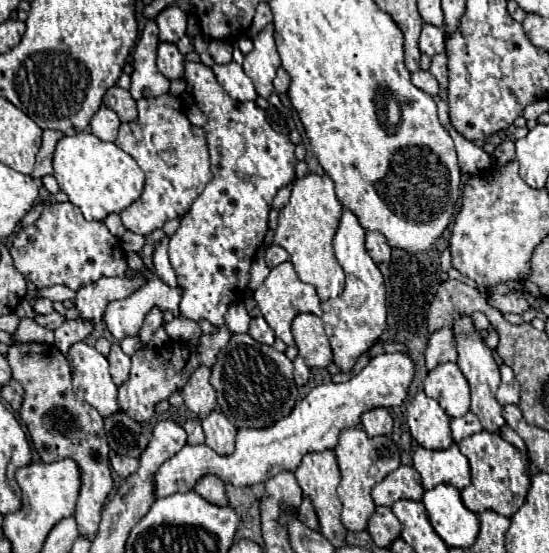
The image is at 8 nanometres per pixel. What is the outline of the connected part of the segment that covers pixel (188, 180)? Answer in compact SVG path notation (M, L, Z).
M162 94L158 98L138 100L138 118L134 122L120 124L116 144L138 162L148 180L140 200L120 212L124 226L134 234L148 236L168 220L186 214L192 202L202 194L204 186L212 180L206 134L202 128L190 124L178 96Z

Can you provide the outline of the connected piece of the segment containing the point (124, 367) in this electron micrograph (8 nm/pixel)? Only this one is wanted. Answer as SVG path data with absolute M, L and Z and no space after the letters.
M112 344L110 354L106 358L110 362L110 374L112 374L114 384L116 386L124 384L128 380L128 374L130 374L130 358L122 352L120 344Z

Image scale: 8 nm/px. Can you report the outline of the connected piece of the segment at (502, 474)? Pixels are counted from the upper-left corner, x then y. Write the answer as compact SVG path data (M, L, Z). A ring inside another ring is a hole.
M486 430L464 438L462 442L458 442L458 446L460 452L468 458L472 474L472 484L460 492L464 506L476 514L484 510L494 510L510 518L522 506L526 492L530 488L528 462L522 456L522 452L516 450L512 444L508 444L502 436Z

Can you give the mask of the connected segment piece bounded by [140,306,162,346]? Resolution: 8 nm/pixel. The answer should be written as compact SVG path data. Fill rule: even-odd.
M154 306L154 308L146 314L146 318L144 318L144 326L142 326L142 330L140 330L142 346L148 346L152 332L154 332L156 328L160 328L160 326L162 326L162 310L160 310L158 306Z

